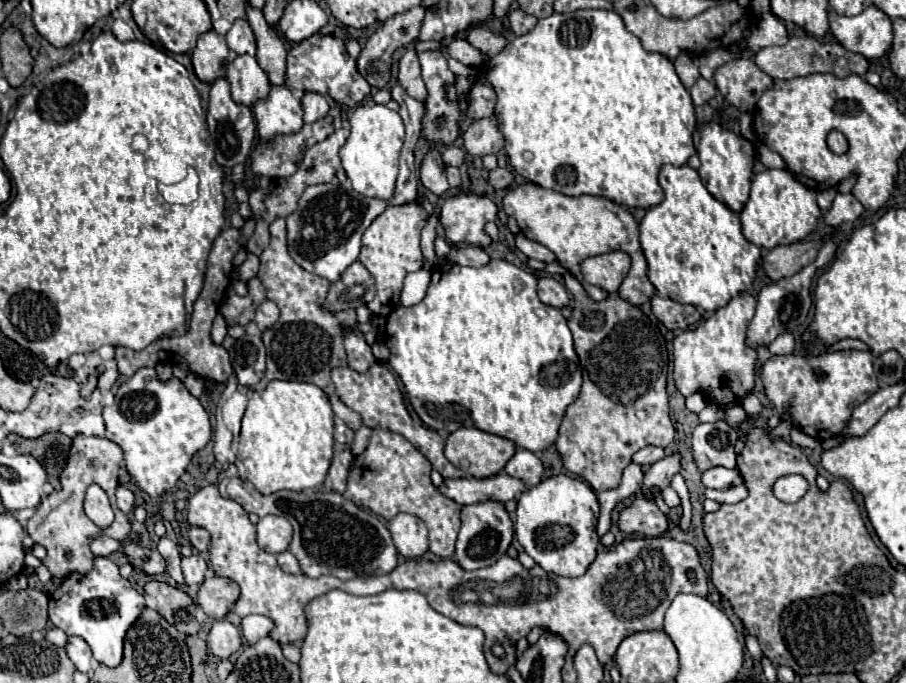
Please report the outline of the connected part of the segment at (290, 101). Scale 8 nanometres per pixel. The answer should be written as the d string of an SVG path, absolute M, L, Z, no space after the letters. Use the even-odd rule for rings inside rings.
M270 86L268 96L256 100L254 118L258 124L258 136L298 132L304 124L300 100L286 86Z

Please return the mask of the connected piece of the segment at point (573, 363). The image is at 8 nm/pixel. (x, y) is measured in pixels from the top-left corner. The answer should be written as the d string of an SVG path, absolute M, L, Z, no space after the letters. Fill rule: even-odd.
M490 260L486 266L480 268L468 268L468 266L452 266L452 264L442 264L438 268L432 270L432 282L428 286L428 292L424 296L424 300L416 306L398 306L390 316L388 316L388 324L386 324L386 332L384 332L384 344L390 350L390 360L388 364L394 368L394 372L400 376L408 400L414 408L414 412L420 416L420 420L432 428L432 430L456 430L458 426L474 426L478 430L496 434L496 436L504 436L512 442L516 442L518 448L526 448L532 452L538 450L546 450L548 446L552 446L558 438L558 426L560 420L566 412L566 408L578 398L580 394L580 384L582 384L582 372L578 368L578 356L574 352L574 344L572 344L572 334L568 330L568 324L562 316L562 312L558 308L550 308L546 304L542 304L538 300L536 294L536 276L516 268L514 264L506 262L506 260Z

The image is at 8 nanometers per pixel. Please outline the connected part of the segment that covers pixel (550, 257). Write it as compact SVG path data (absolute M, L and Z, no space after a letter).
M522 232L516 236L516 246L518 246L518 250L522 250L528 258L540 260L540 262L544 262L544 264L550 264L550 262L556 260L556 256L554 256L548 248L542 248L542 244L528 240Z

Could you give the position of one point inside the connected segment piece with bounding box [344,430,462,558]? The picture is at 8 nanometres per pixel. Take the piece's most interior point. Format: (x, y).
(391, 476)

